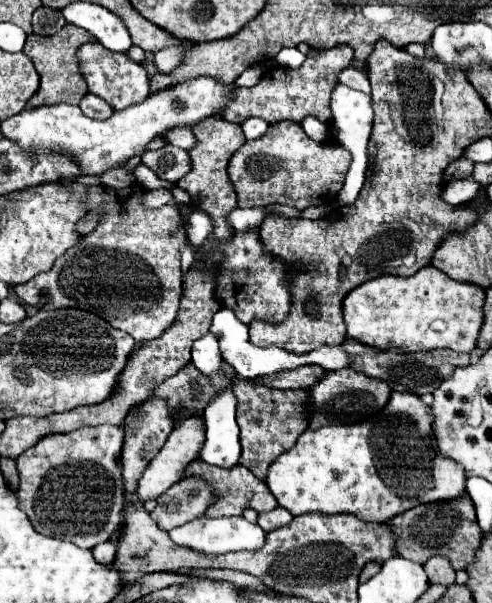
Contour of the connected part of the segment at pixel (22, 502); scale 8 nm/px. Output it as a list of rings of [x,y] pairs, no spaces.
[[[112,424],[82,426],[70,434],[48,434],[36,446],[28,448],[18,460],[16,468],[20,474],[18,506],[24,510],[32,526],[46,536],[68,540],[80,548],[94,548],[100,542],[110,540],[110,534],[122,522],[124,510],[124,478],[122,478],[122,444],[124,428]]]

